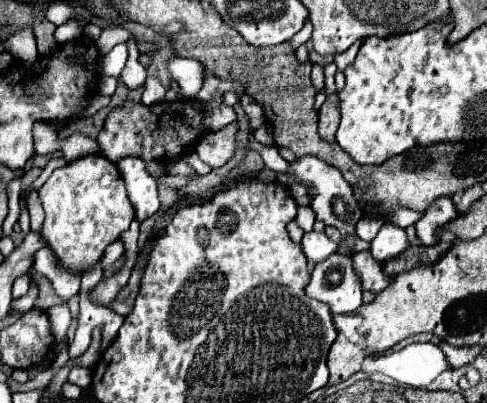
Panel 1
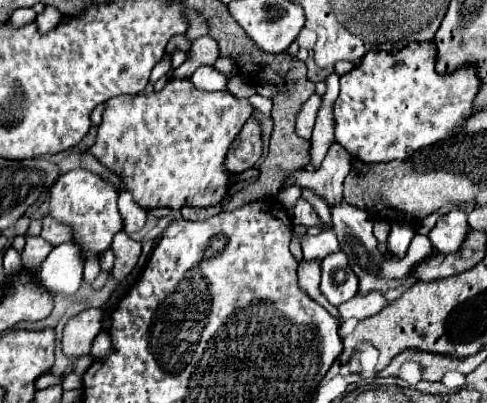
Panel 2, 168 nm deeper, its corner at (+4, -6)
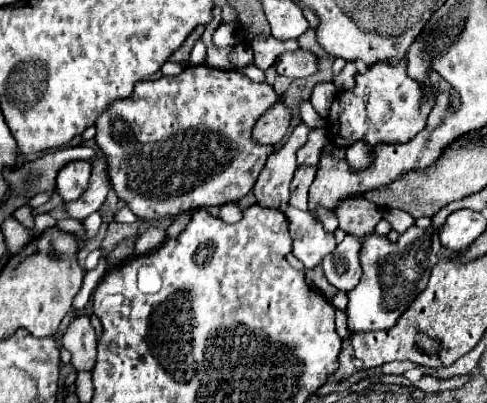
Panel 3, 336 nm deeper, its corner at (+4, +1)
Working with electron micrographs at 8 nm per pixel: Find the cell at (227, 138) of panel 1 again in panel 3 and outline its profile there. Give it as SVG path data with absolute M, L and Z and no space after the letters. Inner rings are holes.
M278 102L274 104L274 108L270 108L266 114L260 116L252 136L256 140L262 140L262 144L278 144L286 136L290 120L292 120L292 110L286 104Z

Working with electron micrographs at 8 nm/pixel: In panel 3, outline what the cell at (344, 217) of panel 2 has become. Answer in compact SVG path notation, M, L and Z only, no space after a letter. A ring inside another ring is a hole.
M412 226L406 230L406 250L400 250L398 244L392 244L388 238L370 234L362 242L362 268L364 274L356 288L348 292L348 330L350 332L372 332L372 330L388 330L398 318L406 312L406 308L414 302L414 298L426 288L430 272L438 262L438 252L442 248L438 240L436 228L418 228Z

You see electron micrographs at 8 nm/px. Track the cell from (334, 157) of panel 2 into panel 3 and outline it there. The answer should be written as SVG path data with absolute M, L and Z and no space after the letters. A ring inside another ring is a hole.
M354 198L354 200L344 200L338 206L336 218L346 234L364 238L372 234L374 226L382 220L382 210L364 198Z

